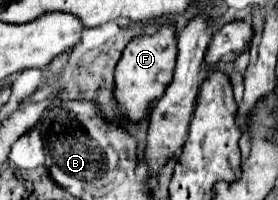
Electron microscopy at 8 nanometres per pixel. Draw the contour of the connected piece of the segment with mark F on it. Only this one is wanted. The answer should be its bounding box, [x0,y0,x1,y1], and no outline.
[113,27,177,121]

